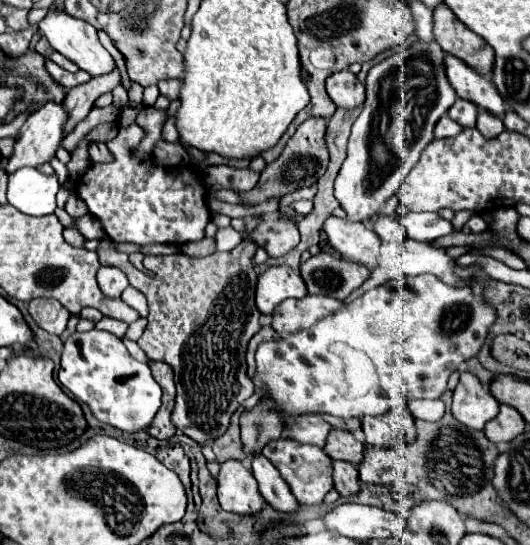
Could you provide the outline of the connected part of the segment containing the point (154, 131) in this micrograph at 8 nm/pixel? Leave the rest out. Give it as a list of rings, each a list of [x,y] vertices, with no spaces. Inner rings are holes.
[[[144,107],[142,113],[138,115],[136,123],[140,127],[144,127],[144,131],[146,131],[146,137],[142,139],[142,143],[138,147],[138,153],[150,155],[154,145],[156,145],[156,141],[162,139],[162,129],[164,129],[164,123],[166,123],[166,109]]]

